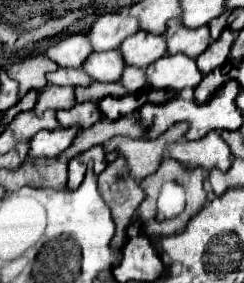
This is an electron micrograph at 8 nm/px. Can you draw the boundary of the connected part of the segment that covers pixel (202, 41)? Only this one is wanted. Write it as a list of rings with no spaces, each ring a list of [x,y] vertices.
[[[176,16],[168,22],[168,30],[164,34],[168,38],[168,54],[188,54],[190,58],[198,58],[212,42],[208,26],[202,28],[186,28],[182,20]]]

